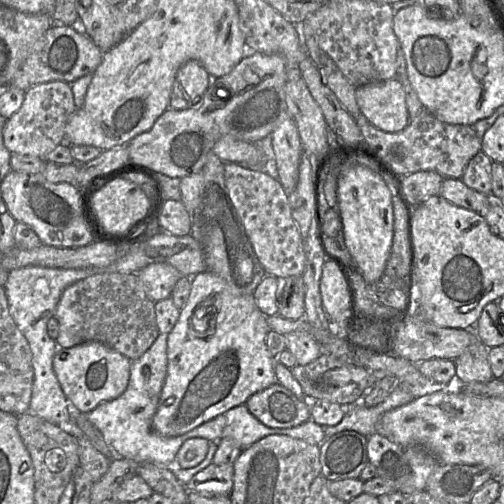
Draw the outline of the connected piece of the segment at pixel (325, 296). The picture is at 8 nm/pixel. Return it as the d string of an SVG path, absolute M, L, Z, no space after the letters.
M326 258L320 279L320 294L326 315L337 332L344 333L342 327L347 319L349 292L339 266Z

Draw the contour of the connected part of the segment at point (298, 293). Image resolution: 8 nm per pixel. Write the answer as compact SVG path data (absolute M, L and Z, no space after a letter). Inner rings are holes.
M302 276L279 279L278 315L289 320L305 317L305 285Z

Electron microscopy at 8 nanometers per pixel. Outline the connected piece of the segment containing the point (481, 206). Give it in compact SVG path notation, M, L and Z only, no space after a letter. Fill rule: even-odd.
M444 178L440 195L458 207L477 213L484 213L494 201L489 195L475 191L461 179L454 178Z

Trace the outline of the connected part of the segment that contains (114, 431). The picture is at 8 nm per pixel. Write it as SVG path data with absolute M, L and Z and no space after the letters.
M160 333L144 354L131 360L129 383L119 397L104 402L85 414L102 433L117 457L132 459L138 463L172 467L176 465L176 455L180 447L188 439L205 438L209 442L219 441L226 425L226 417L220 414L193 430L175 437L165 437L154 431L152 420L167 375L167 338L168 334Z

